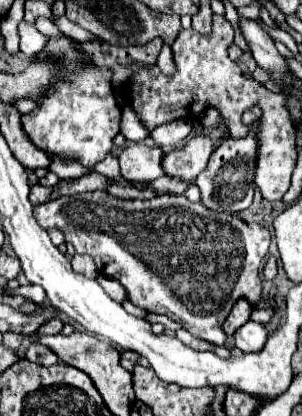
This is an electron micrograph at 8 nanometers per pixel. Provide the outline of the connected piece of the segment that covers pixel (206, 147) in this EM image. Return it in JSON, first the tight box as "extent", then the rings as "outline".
{"extent":[162,135,214,181],"outline":[[[196,135],[180,151],[166,153],[162,159],[162,169],[166,175],[176,177],[180,181],[194,181],[206,169],[212,151],[214,145],[210,137]]]}

